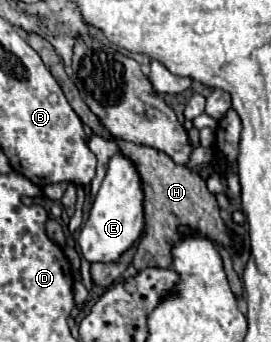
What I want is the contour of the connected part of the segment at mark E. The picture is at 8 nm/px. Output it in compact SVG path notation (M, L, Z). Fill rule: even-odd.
M117 153L109 161L105 181L93 199L89 219L81 227L81 235L79 235L81 255L89 263L115 263L139 239L141 231L143 231L141 181L135 171L135 165L127 157Z

